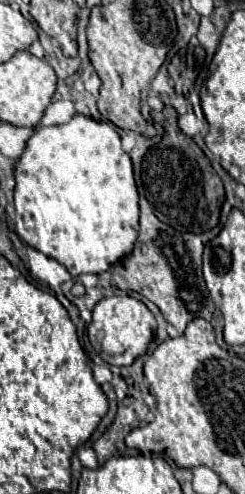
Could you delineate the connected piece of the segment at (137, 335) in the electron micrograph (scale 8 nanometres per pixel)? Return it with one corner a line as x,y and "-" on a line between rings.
114,295
102,299
92,311
92,323
88,325
88,339
94,351
108,363
108,365
130,365
134,359
142,357
148,351
148,345
154,337
156,319
150,309
130,295

